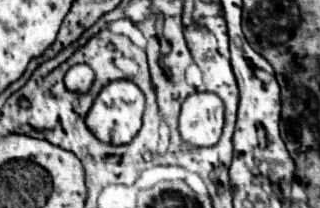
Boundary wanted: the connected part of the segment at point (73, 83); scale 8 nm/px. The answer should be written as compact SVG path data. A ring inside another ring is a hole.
M75 65L65 73L65 87L73 93L87 93L95 81L95 73L89 65Z

